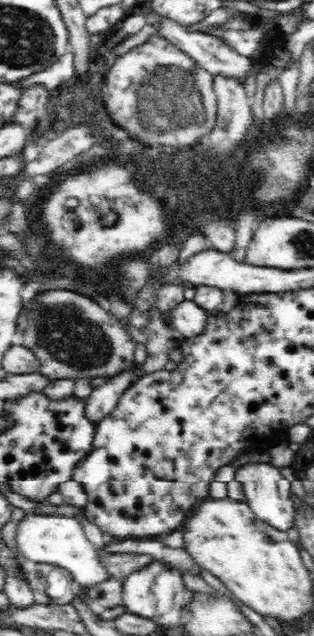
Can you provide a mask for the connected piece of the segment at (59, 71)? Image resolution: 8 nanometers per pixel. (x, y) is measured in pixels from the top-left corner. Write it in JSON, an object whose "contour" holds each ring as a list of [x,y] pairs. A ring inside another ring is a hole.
{"contour":[[[72,50],[67,51],[66,55],[62,55],[57,63],[50,65],[48,69],[38,71],[38,73],[34,73],[30,77],[17,81],[18,87],[32,88],[44,86],[49,92],[53,89],[61,88],[76,77],[73,57],[74,53]]]}

